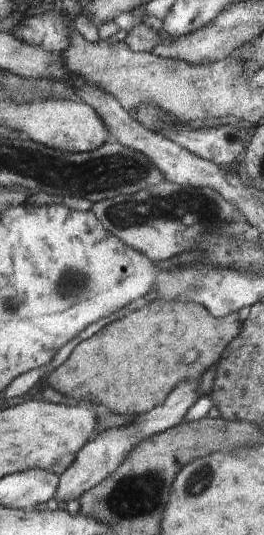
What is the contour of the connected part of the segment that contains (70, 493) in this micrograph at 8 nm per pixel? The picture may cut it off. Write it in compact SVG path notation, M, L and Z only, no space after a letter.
M199 381L180 383L170 393L168 400L146 413L139 414L130 426L122 426L100 432L96 440L92 440L88 445L85 445L84 449L81 449L72 467L63 473L56 499L70 503L70 501L82 497L94 486L100 485L105 479L108 479L124 463L128 454L147 437L163 432L182 422L184 416L188 413L188 409L200 398L198 394L199 384Z

